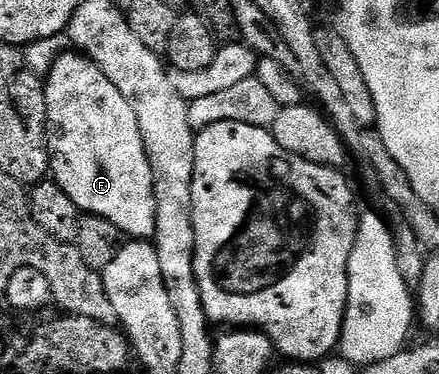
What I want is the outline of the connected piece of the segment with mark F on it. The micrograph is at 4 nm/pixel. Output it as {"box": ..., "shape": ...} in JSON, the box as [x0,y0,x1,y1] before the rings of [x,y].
{"box":[45,51,157,239],"shape":[[[68,51],[53,63],[53,71],[45,78],[47,104],[47,146],[51,152],[50,176],[77,203],[84,214],[92,213],[109,219],[119,232],[131,239],[151,239],[157,223],[157,203],[153,191],[153,171],[137,127],[137,115],[129,107],[129,99],[109,83],[105,71],[78,51]]]}

